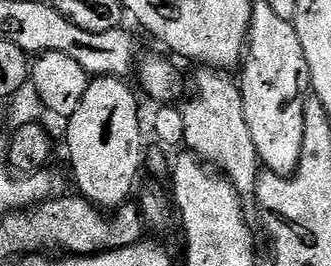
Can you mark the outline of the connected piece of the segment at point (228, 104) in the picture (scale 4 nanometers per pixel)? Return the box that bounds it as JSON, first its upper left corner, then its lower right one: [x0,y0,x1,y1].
[181,66,260,194]

